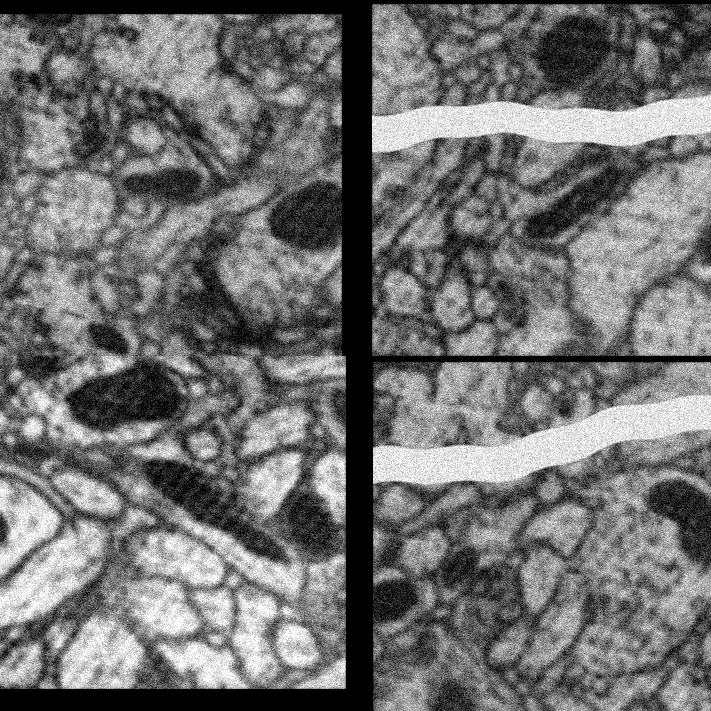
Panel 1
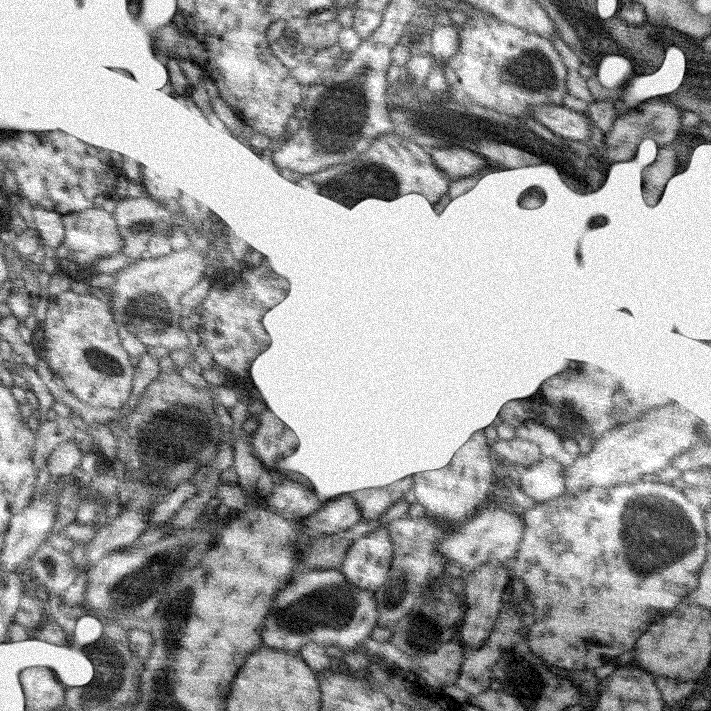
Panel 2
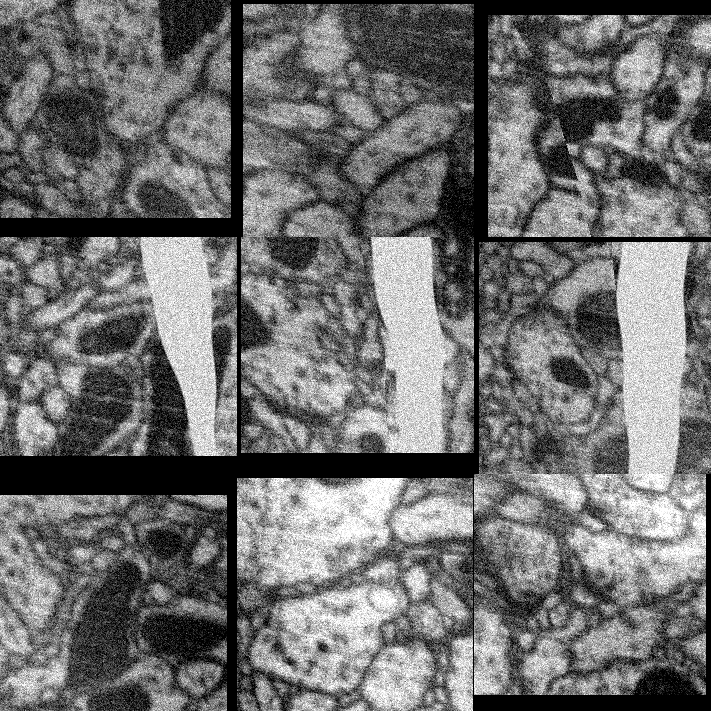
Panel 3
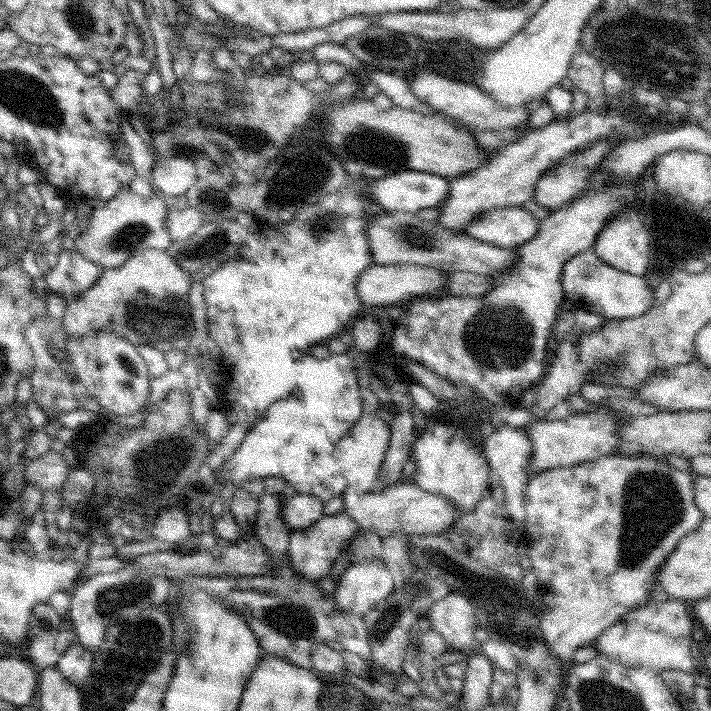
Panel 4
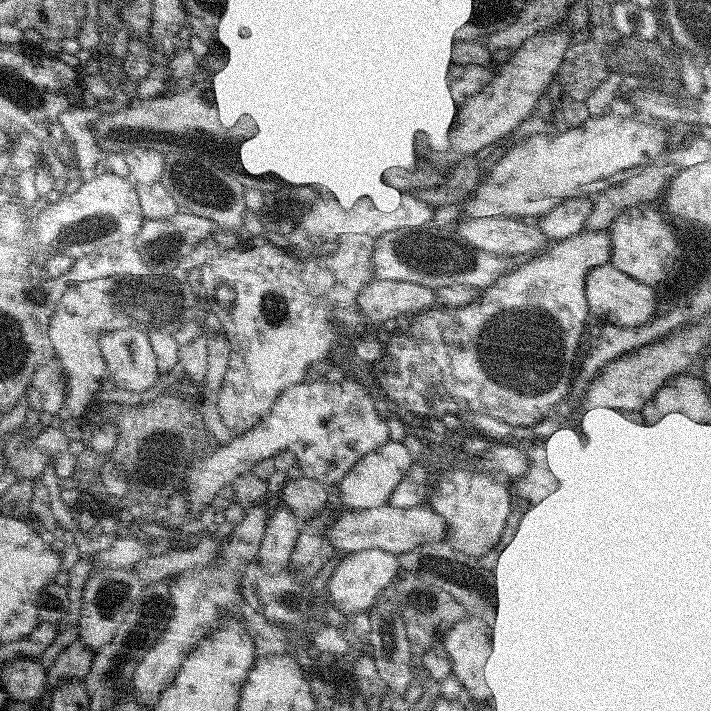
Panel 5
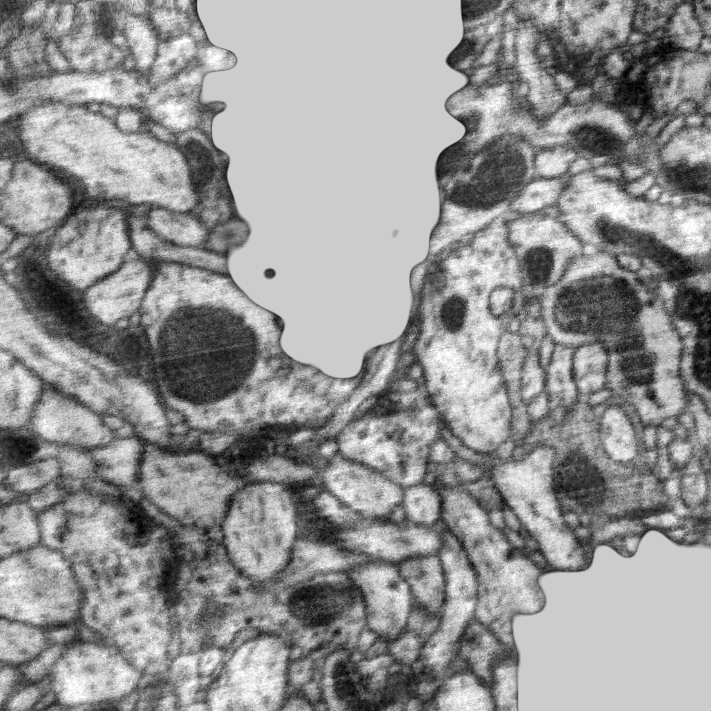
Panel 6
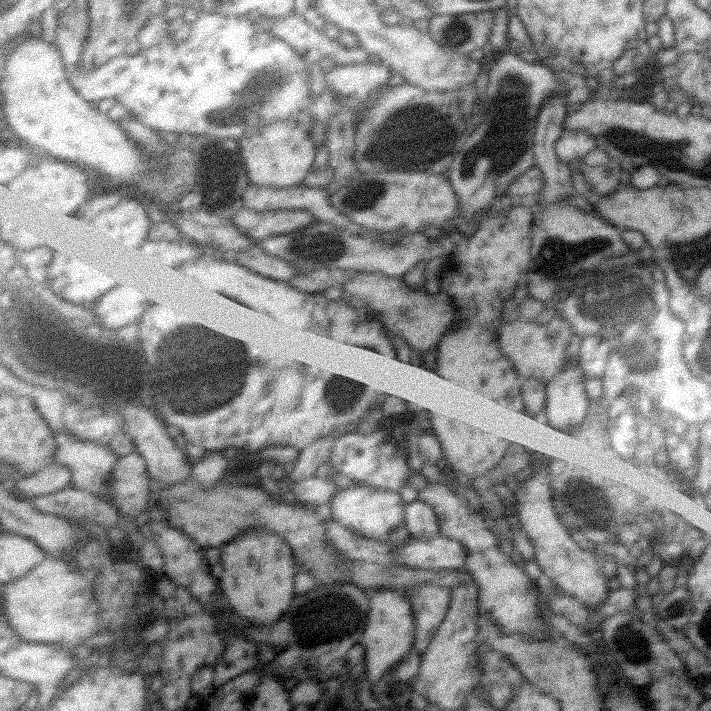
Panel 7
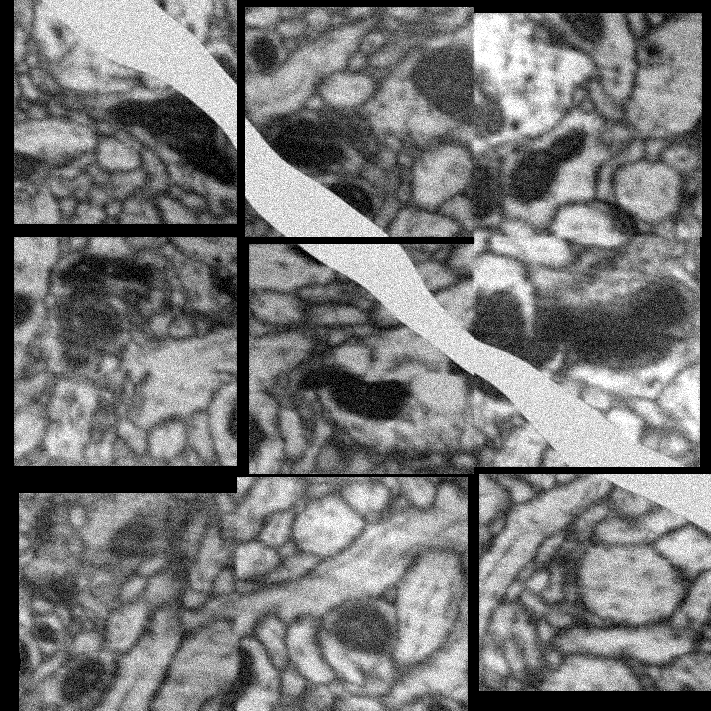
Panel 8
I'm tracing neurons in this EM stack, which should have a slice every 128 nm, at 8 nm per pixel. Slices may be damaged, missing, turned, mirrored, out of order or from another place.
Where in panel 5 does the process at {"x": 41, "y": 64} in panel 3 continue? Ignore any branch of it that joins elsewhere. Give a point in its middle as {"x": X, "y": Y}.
{"x": 476, "y": 664}

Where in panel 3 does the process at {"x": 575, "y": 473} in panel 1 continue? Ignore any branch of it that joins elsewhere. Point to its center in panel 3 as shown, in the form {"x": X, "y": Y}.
{"x": 548, "y": 659}

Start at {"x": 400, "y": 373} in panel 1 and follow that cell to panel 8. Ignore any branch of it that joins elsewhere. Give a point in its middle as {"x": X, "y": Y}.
{"x": 326, "y": 527}

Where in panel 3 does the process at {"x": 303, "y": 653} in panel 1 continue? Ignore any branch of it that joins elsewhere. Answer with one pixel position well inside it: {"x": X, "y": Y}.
{"x": 654, "y": 517}

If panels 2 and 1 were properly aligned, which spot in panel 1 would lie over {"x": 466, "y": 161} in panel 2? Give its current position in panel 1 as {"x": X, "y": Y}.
{"x": 68, "y": 497}

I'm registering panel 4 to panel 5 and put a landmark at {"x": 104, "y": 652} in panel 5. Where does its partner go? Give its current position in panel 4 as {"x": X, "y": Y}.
{"x": 96, "y": 672}

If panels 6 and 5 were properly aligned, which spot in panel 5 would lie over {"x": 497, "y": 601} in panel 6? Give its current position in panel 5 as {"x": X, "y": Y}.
{"x": 229, "y": 598}

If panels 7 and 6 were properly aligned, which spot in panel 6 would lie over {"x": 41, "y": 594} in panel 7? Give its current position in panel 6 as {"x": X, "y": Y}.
{"x": 48, "y": 579}

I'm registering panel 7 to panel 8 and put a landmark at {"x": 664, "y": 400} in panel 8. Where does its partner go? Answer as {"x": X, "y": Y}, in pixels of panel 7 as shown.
{"x": 65, "y": 452}

